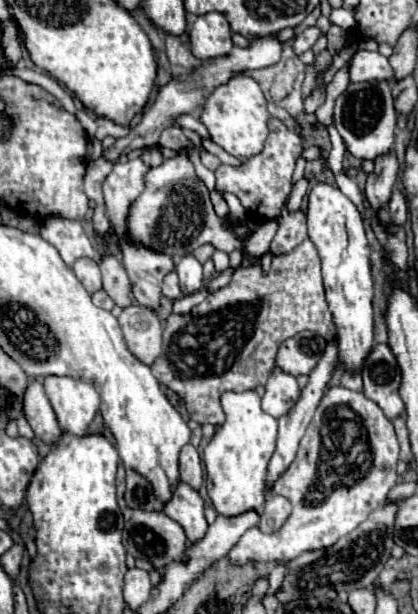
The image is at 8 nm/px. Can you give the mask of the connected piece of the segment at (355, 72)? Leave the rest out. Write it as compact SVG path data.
M358 50L352 58L350 66L350 80L352 82L392 82L394 70L388 62L378 52L368 52L368 50Z

